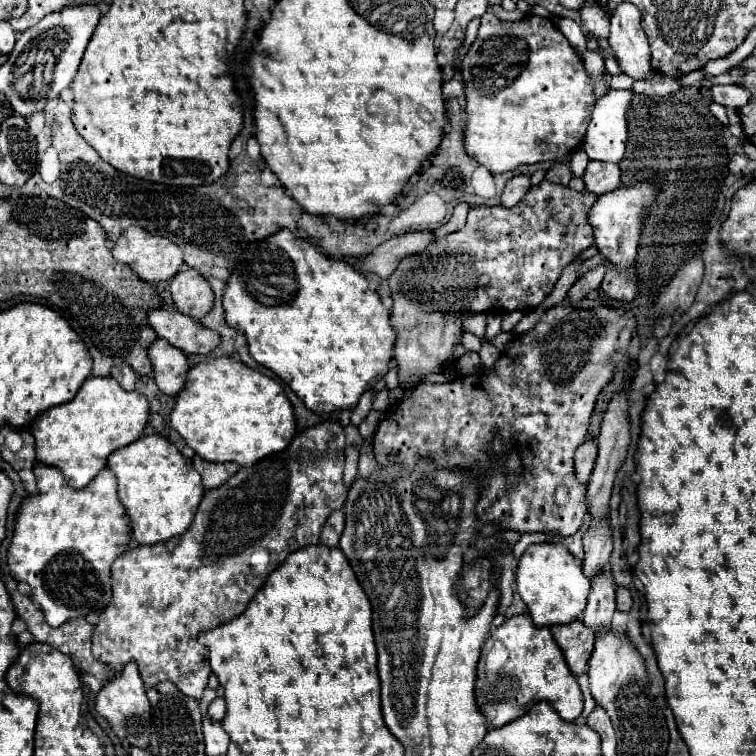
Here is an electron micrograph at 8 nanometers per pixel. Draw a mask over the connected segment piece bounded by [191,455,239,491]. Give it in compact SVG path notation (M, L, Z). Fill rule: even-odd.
M195 455L191 463L193 463L193 469L203 477L203 487L207 491L223 485L223 481L227 481L239 469L235 463L211 463L201 459L199 455Z

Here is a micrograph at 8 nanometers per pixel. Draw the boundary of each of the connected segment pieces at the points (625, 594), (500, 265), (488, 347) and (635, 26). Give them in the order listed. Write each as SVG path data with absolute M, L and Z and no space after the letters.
M617 587L617 611L629 611L631 603L631 593L625 587Z
M543 181L541 185L537 187L531 187L527 191L527 195L513 207L503 207L503 205L495 205L495 207L473 207L469 211L469 217L467 217L467 223L463 229L455 231L455 233L449 233L445 239L437 239L431 249L425 251L425 255L409 255L405 257L399 267L393 271L393 275L389 277L389 287L391 287L391 293L393 293L393 311L391 311L391 327L395 329L397 333L397 341L395 341L395 359L399 363L399 385L403 389L411 387L413 383L421 381L427 373L439 373L443 371L443 367L447 367L447 363L453 363L453 345L459 343L461 339L461 323L463 323L463 315L469 313L469 311L531 311L535 309L537 305L541 305L541 301L551 293L555 281L561 277L563 269L581 253L585 251L587 247L593 245L593 229L589 225L589 209L591 205L595 203L597 195L595 193L589 193L589 191L573 191L565 185L557 185L557 183L551 183L551 181Z
M481 339L481 351L479 351L479 355L481 355L481 365L485 369L493 369L495 361L499 359L499 349L495 345L491 345L487 339Z
M619 3L611 13L609 45L621 69L633 79L647 79L653 69L649 63L649 43L641 29L641 11L633 3Z

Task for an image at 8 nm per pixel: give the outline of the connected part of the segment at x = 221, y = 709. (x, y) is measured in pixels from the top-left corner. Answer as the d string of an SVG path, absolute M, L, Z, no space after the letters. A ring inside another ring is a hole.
M217 697L217 699L209 705L209 709L207 709L207 717L209 717L209 719L215 719L215 721L221 721L223 715L225 715L225 701L223 701L221 697Z

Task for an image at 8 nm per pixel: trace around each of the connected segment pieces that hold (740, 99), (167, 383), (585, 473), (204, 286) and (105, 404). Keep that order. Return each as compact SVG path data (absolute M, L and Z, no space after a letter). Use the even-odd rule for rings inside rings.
M713 85L711 87L711 97L715 103L721 103L725 107L739 109L749 101L747 91L739 89L739 85Z
M155 339L149 347L149 361L153 365L157 387L165 395L177 395L179 389L183 389L185 385L189 369L187 355L181 349L167 343L165 339Z
M587 439L583 445L579 445L579 449L575 451L575 475L581 483L587 483L593 471L593 463L595 463L595 439Z
M195 269L179 271L171 279L171 295L175 307L195 321L205 317L213 307L213 291Z
M91 375L73 401L43 411L31 425L37 461L57 467L67 485L85 487L107 463L107 457L141 437L149 419L149 403L137 391L125 391L113 377Z

